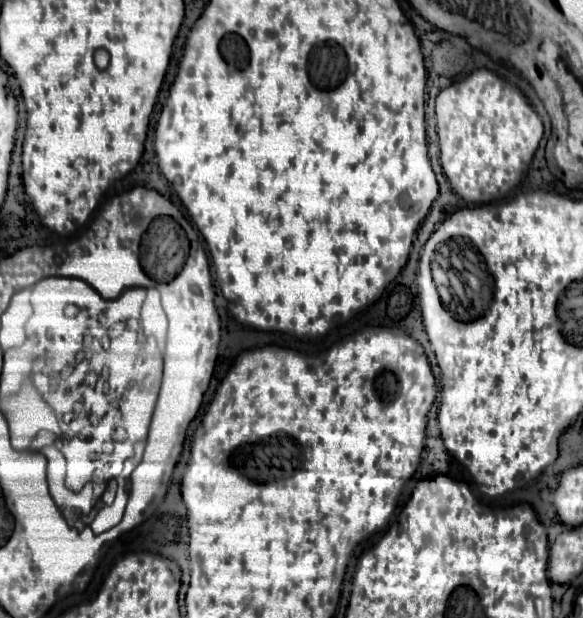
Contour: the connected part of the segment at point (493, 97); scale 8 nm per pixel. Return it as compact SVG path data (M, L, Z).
M478 69L464 81L452 83L440 91L436 97L436 123L444 175L448 177L454 193L468 205L488 205L506 199L508 193L520 183L542 139L542 121L522 91L488 69Z

